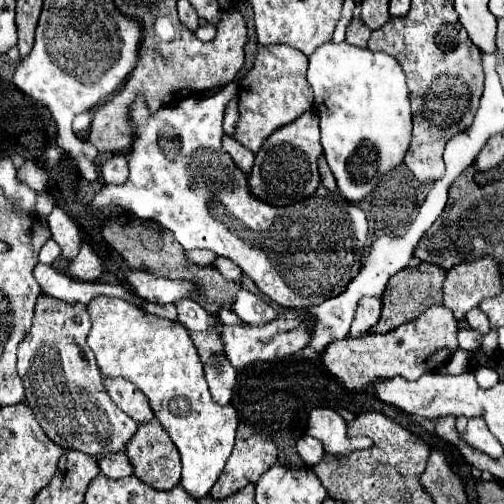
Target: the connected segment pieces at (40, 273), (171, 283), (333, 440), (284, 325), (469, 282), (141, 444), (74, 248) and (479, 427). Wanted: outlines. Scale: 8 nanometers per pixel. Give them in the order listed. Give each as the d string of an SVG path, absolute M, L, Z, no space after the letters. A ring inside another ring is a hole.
M41 262L33 268L33 276L43 292L47 292L49 296L61 298L65 302L89 304L89 300L93 296L109 294L109 296L125 298L127 302L139 306L139 300L133 298L133 294L127 292L123 286L113 286L113 284L105 284L105 282L75 282L69 276L65 276L65 274L57 272L51 266L41 264Z
M131 270L127 274L127 280L141 298L145 298L149 302L157 302L157 304L175 302L179 298L193 298L199 290L189 280L169 280L169 278L153 276L153 274L141 272L141 270Z
M315 408L309 414L307 434L321 440L325 454L335 458L347 456L349 452L355 452L357 448L367 448L371 444L371 440L365 436L349 438L345 420L329 408Z
M281 309L279 318L273 320L273 324L267 324L265 328L255 328L249 324L223 326L223 342L225 342L229 362L237 372L241 372L255 362L275 362L285 356L298 354L309 342L309 328L311 328L309 324L311 324L311 318L305 314L305 311Z
M481 256L475 262L463 262L447 272L443 284L445 306L457 320L465 318L471 308L477 308L483 300L499 296L501 266L493 256Z
M157 420L139 426L135 436L127 444L127 456L135 468L135 476L157 490L169 490L169 488L177 486L181 480L179 452L175 448L173 440L169 438L169 434L165 432L165 428L161 428L161 424L157 424Z
M53 208L53 212L47 216L47 220L49 220L53 240L61 246L63 256L73 258L79 252L79 246L81 246L77 226L71 222L71 218L61 208Z
M469 420L467 430L461 434L461 438L471 444L473 448L493 456L493 458L501 458L503 456L503 448L499 444L499 440L489 432L487 424L483 420Z

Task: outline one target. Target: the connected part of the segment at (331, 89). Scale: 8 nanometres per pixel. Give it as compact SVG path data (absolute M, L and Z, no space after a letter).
M329 42L309 56L307 80L315 92L315 110L321 120L321 146L337 180L337 188L349 202L359 202L377 186L385 172L397 168L403 162L405 150L411 144L413 122L407 76L397 58L387 52L373 52L349 42Z

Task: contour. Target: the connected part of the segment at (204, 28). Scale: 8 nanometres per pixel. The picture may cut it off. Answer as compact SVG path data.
M201 24L201 26L195 30L195 36L197 36L199 40L203 40L203 42L209 42L209 40L213 40L213 38L217 36L217 28L215 28L213 24Z

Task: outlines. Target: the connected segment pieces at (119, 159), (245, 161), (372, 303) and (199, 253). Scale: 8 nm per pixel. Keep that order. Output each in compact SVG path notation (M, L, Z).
M113 156L101 168L101 178L107 184L123 184L127 180L127 176L129 176L129 170L127 170L125 156Z
M223 136L223 148L231 154L233 162L235 162L239 168L243 168L247 174L251 172L255 154L249 152L249 148L245 148L243 144L239 144L239 142L237 142L235 138L231 138L231 136Z
M363 298L359 302L357 312L355 312L355 320L351 324L351 332L349 334L353 338L363 338L379 322L379 316L381 316L381 300L377 300L377 298Z
M185 250L185 258L197 266L213 266L217 254L213 254L211 250Z

